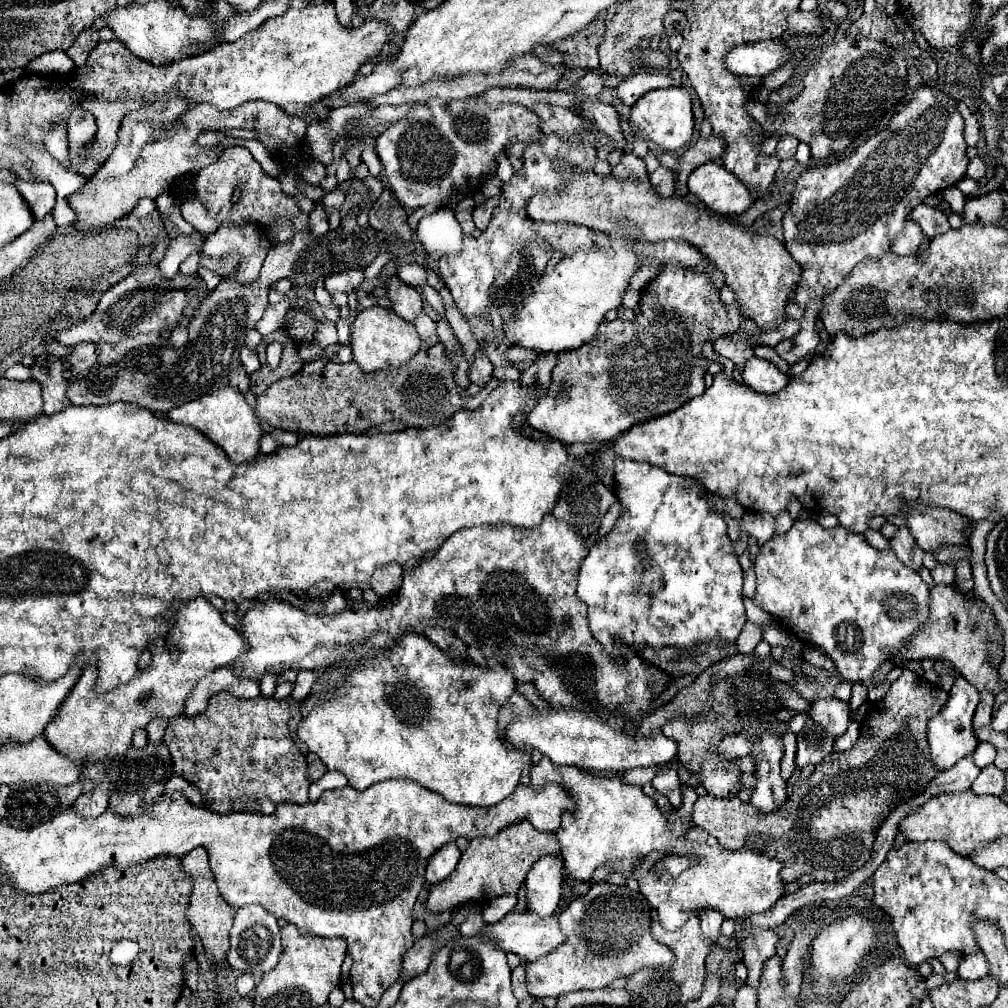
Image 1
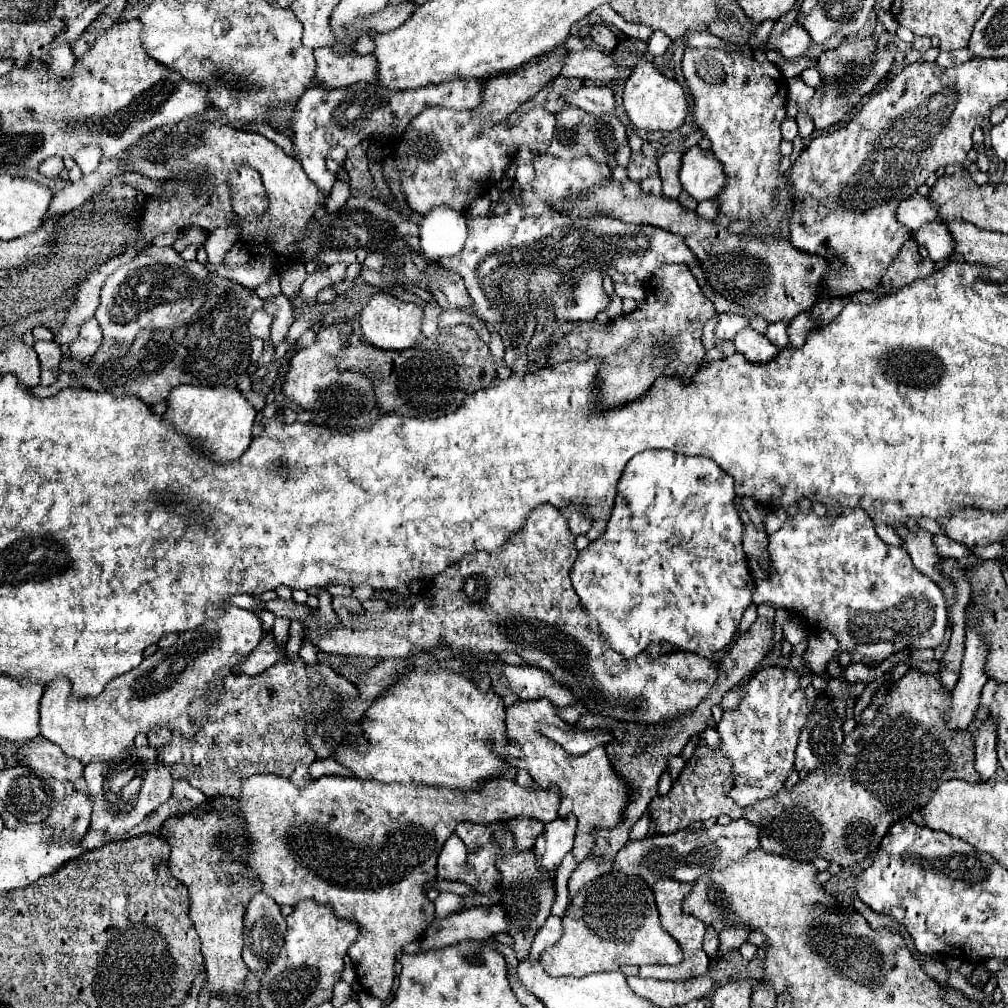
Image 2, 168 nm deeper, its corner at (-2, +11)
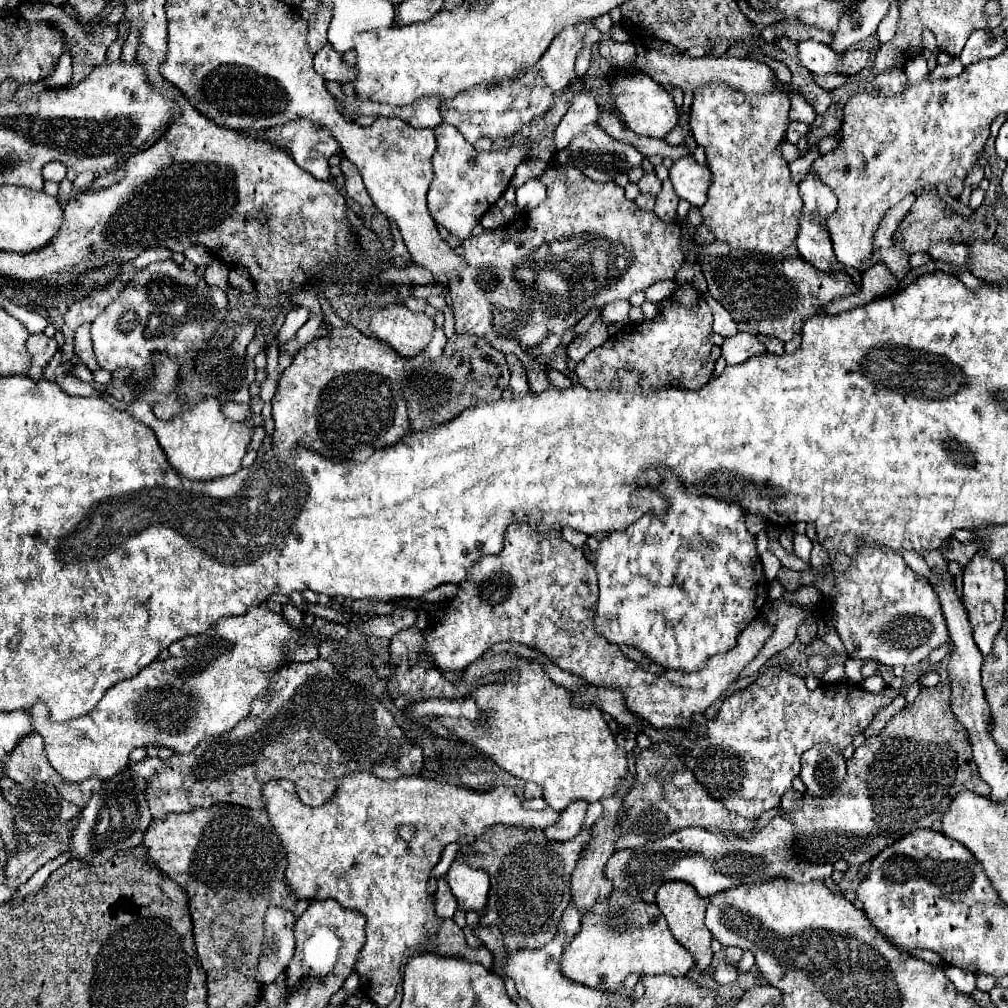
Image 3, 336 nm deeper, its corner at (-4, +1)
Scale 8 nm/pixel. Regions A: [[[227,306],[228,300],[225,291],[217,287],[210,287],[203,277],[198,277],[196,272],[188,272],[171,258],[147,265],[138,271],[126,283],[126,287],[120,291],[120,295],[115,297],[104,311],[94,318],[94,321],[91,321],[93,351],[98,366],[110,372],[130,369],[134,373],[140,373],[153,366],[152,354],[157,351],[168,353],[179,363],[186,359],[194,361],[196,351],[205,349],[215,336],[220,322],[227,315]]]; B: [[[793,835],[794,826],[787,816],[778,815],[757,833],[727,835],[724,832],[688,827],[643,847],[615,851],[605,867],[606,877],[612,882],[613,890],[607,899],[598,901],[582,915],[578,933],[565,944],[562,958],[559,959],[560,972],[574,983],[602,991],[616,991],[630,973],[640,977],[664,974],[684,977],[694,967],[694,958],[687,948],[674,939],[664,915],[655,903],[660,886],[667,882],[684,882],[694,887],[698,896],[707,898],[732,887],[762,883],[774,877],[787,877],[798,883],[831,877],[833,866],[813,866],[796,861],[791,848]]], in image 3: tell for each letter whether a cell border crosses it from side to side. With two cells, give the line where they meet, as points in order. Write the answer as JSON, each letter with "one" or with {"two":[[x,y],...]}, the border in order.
{"A":"one","B":{"two":[[613,888],[627,890],[633,895],[654,903]]}}

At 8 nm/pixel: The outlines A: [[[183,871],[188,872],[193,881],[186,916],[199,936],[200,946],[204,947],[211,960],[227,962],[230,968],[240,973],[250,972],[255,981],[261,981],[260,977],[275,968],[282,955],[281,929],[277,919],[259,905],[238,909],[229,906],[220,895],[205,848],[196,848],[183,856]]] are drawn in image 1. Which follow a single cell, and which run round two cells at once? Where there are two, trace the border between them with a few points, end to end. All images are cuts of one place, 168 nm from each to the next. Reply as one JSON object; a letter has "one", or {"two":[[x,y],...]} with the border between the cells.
{"A":{"two":[[236,908],[228,935],[229,948],[225,955],[227,961]]}}

